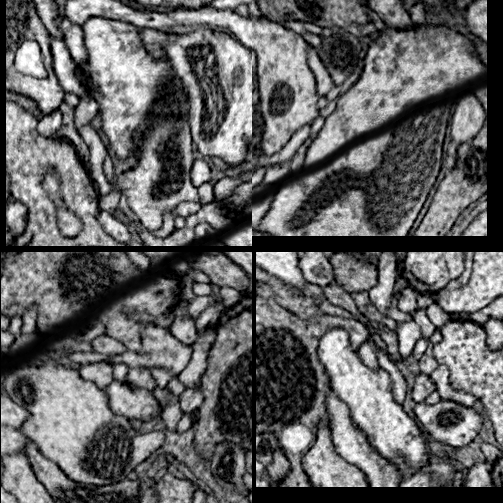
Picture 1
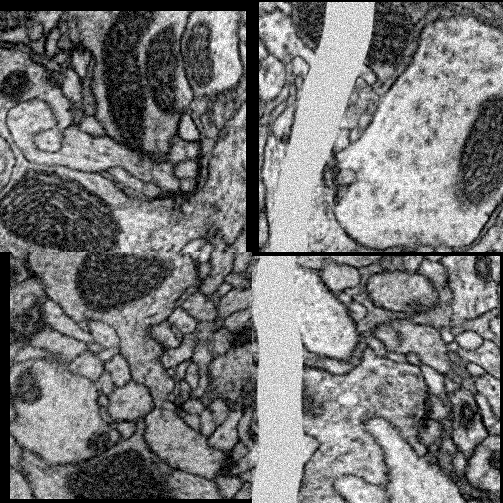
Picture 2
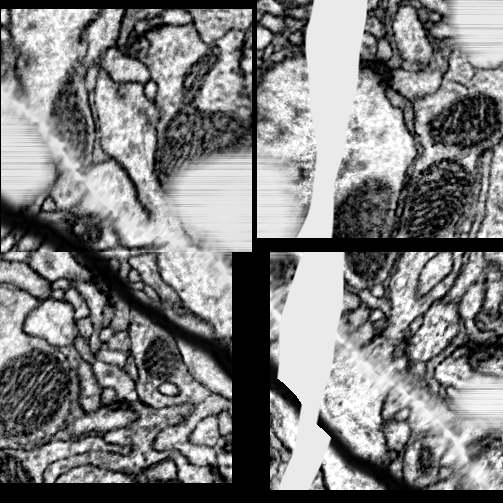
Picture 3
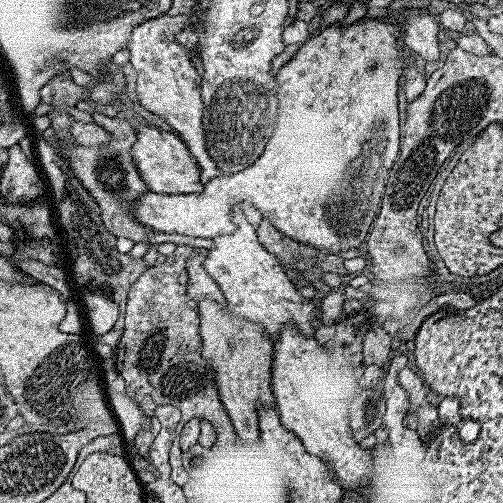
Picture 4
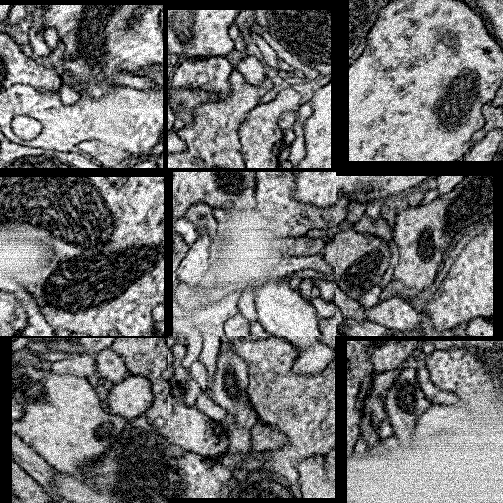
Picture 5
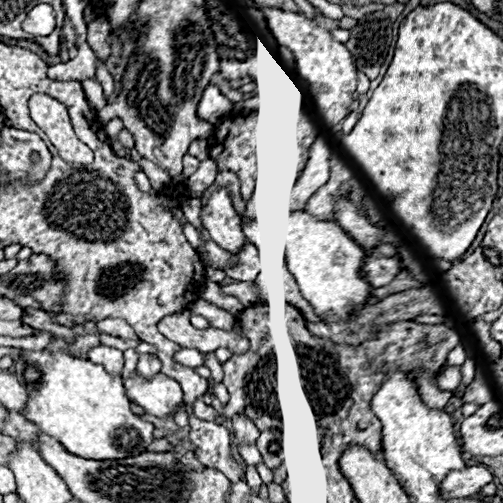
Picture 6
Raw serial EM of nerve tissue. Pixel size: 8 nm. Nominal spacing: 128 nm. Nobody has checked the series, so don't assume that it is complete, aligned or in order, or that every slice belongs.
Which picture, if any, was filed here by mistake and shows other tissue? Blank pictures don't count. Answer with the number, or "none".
none

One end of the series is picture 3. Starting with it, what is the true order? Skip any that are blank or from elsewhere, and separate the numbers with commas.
3, 4, 1, 6, 2, 5

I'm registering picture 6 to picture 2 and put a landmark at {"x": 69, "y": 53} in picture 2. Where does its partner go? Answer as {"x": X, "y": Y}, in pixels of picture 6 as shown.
{"x": 84, "y": 32}

